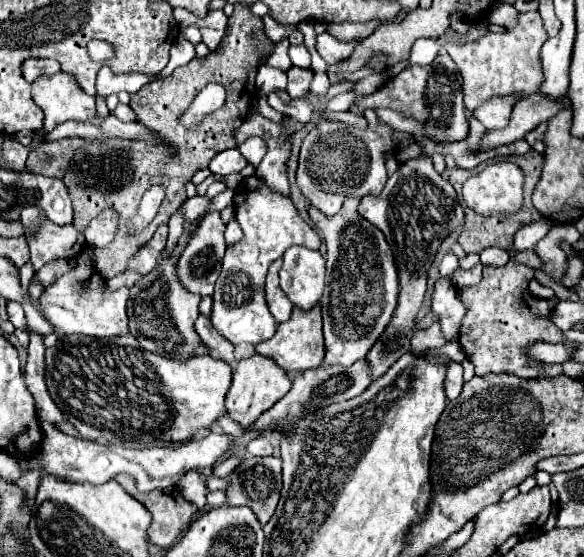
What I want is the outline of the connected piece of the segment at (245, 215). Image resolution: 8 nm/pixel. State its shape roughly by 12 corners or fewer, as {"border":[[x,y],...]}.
{"border":[[256,174],[236,188],[244,238],[226,248],[212,324],[232,344],[272,338],[268,266],[320,238]]}

